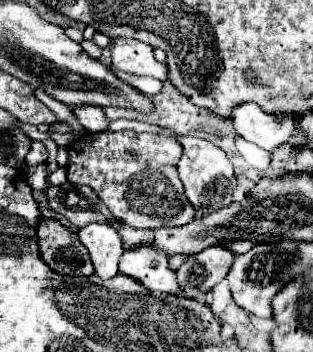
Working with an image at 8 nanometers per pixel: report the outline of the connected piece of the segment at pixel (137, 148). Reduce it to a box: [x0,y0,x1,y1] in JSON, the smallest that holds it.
[67,132,195,228]

